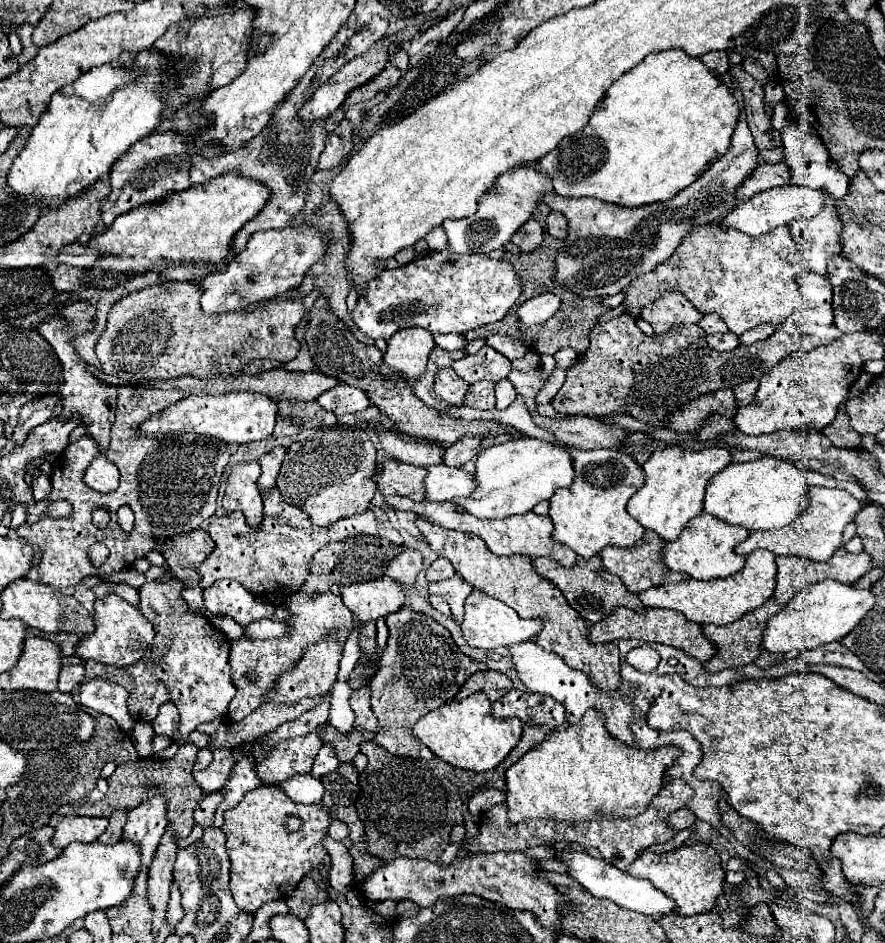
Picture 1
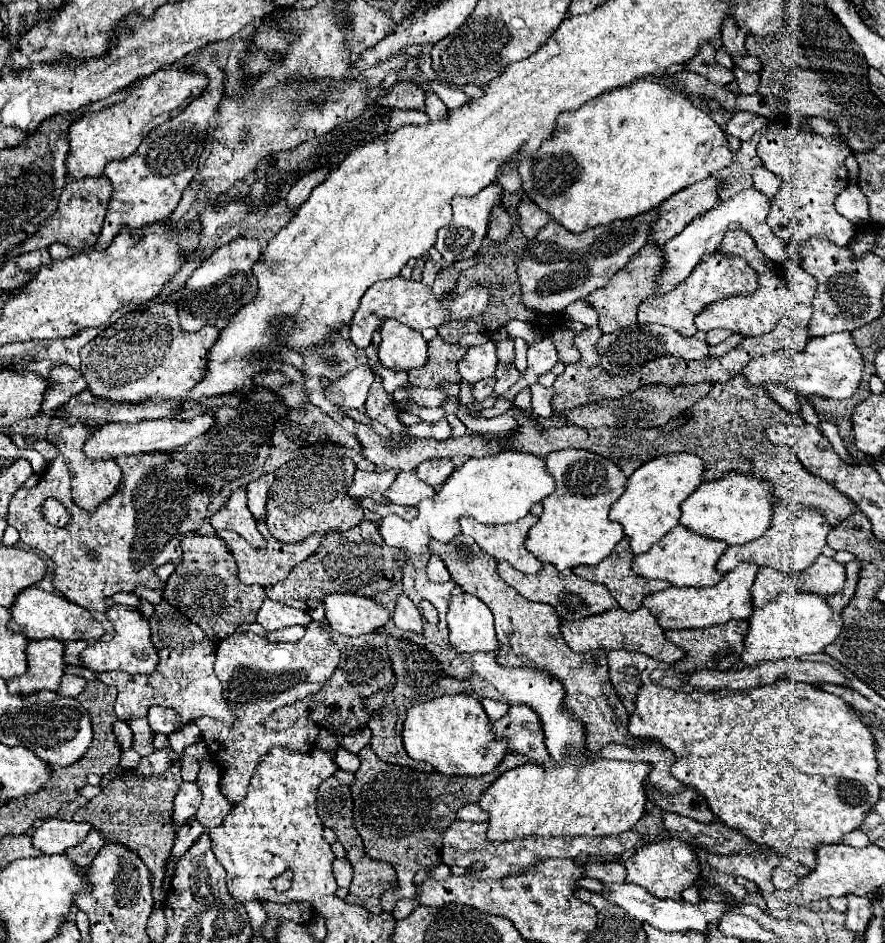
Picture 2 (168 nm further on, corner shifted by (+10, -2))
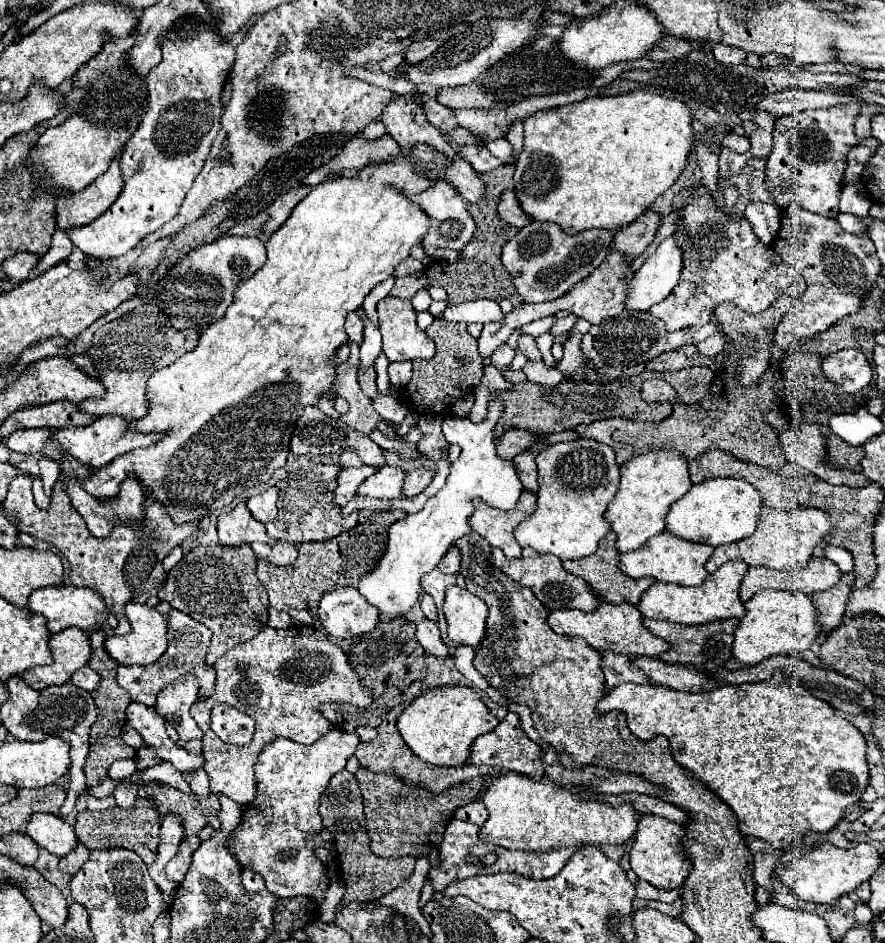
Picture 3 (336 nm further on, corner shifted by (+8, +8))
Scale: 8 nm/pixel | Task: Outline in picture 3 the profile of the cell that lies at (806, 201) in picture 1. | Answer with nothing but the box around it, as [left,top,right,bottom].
[627,235,683,311]

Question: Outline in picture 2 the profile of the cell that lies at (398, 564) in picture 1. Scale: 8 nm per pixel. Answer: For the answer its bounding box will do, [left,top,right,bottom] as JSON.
[393,595,423,635]

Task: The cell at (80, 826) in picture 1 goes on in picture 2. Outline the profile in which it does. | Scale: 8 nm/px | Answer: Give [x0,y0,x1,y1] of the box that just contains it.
[33,819,89,855]

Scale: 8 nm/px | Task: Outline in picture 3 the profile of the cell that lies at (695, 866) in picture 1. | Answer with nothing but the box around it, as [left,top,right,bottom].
[629,815,691,891]

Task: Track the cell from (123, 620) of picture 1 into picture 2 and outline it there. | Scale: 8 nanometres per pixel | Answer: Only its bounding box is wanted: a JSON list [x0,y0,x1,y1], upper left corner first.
[81,605,159,673]

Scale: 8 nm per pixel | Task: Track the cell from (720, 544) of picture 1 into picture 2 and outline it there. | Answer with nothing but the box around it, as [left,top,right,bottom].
[631,525,727,587]

